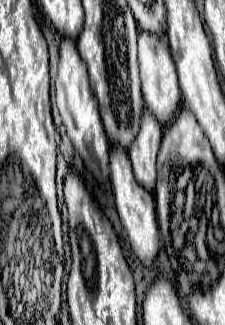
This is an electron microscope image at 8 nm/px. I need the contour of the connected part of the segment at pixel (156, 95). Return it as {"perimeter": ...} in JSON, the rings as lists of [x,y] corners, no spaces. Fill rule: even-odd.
{"perimeter":[[[139,32],[139,68],[141,68],[141,84],[143,84],[143,100],[145,108],[163,124],[171,124],[171,118],[179,110],[179,82],[175,76],[175,64],[171,60],[171,52],[167,52],[167,42],[159,36],[151,36],[149,32]]]}

